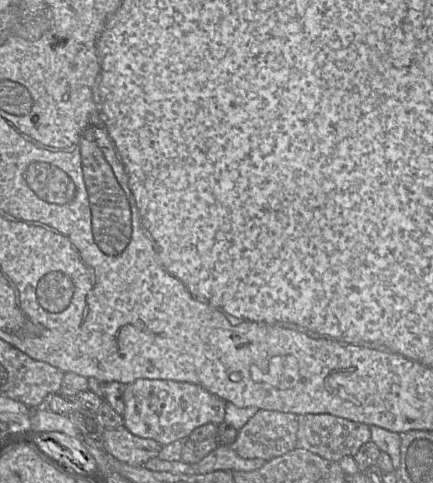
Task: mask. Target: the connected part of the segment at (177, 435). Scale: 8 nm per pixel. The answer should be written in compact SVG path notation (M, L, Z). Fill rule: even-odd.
M137 379L126 385L123 400L124 427L133 435L152 439L162 446L185 441L191 432L207 423L224 421L226 401L199 385L173 380Z

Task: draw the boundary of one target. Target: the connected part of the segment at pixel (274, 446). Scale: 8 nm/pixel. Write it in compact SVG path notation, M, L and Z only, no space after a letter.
M259 409L238 431L230 447L244 459L268 461L297 447L298 416Z

